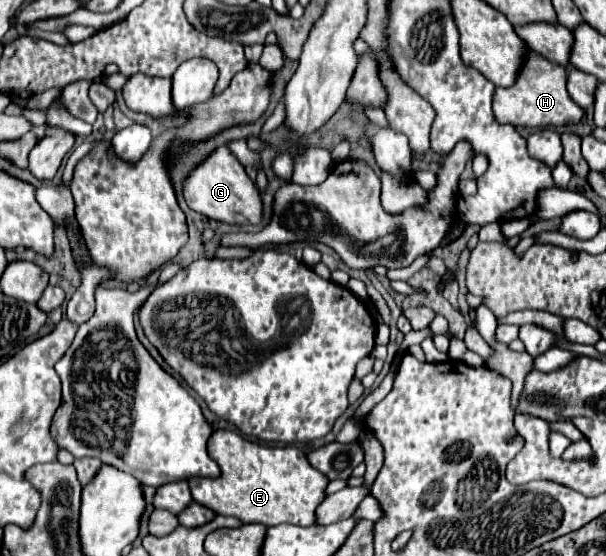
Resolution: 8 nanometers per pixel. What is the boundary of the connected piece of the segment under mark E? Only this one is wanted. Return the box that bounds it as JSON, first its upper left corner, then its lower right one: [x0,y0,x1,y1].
[189,430,327,526]

